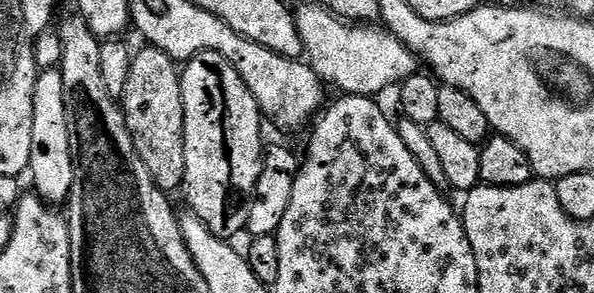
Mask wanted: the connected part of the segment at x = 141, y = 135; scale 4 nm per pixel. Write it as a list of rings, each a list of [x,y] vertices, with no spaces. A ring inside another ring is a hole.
[[[142,46],[133,53],[132,70],[128,70],[128,86],[124,86],[124,94],[120,107],[128,134],[132,134],[132,146],[140,154],[140,162],[148,166],[148,174],[152,174],[152,182],[162,192],[174,194],[181,189],[184,182],[184,98],[182,97],[182,78],[179,65],[164,50]]]

